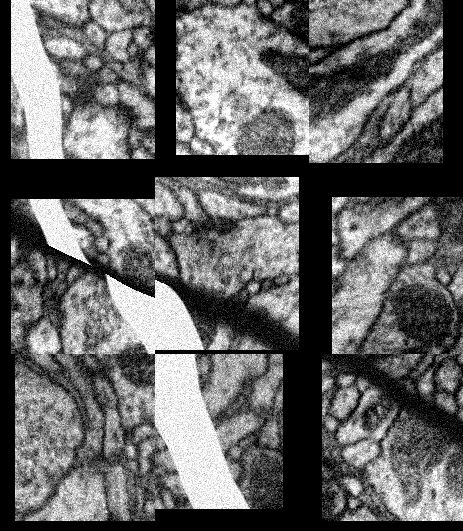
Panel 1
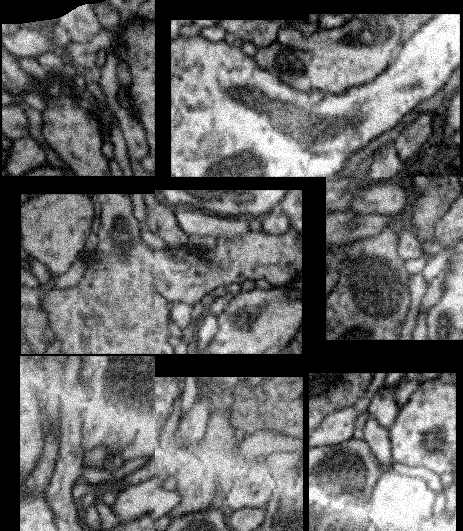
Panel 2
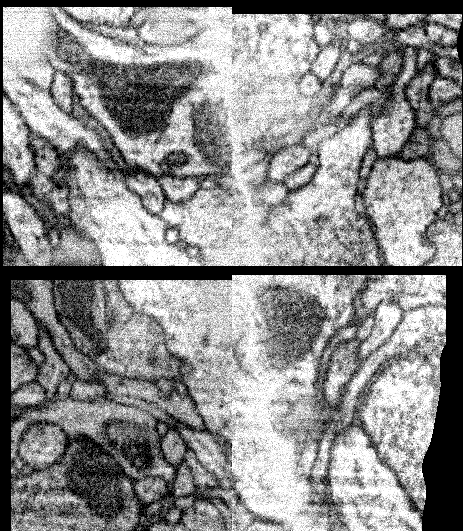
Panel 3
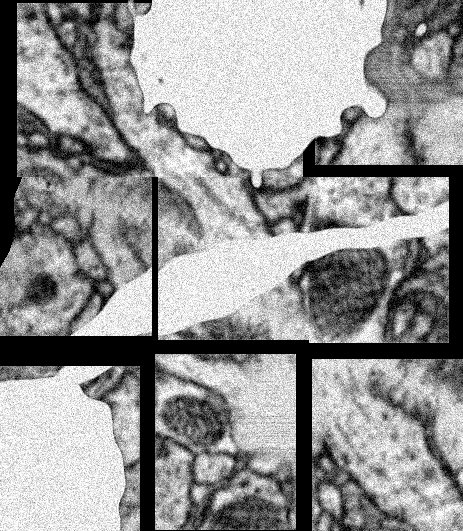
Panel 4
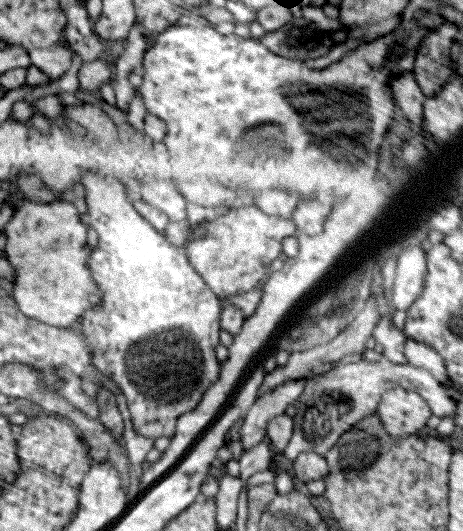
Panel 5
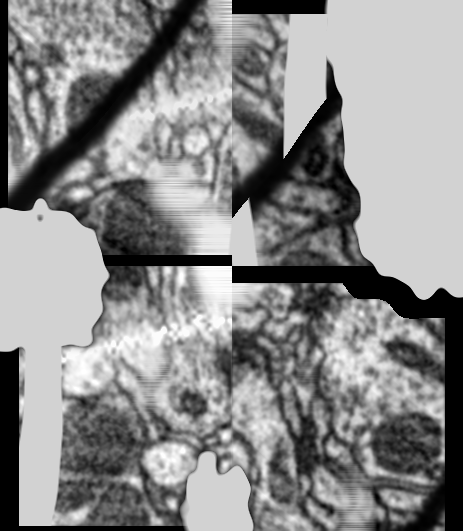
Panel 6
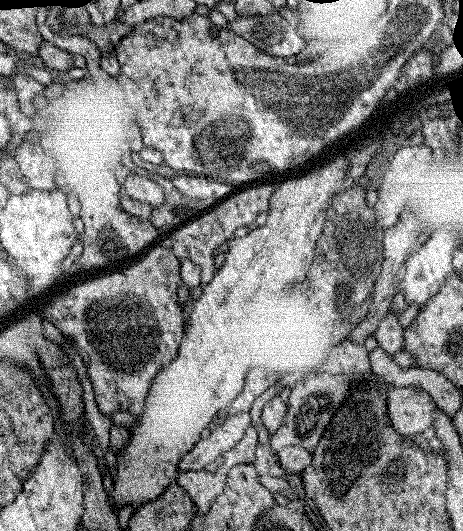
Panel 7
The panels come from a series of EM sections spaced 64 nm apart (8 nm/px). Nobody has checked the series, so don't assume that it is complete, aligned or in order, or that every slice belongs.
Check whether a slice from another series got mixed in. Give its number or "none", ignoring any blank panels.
none

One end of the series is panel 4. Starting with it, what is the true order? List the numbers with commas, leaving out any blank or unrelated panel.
4, 5, 3, 7, 1, 2, 6

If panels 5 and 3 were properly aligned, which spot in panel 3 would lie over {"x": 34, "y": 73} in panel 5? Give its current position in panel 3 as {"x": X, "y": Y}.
{"x": 419, "y": 30}

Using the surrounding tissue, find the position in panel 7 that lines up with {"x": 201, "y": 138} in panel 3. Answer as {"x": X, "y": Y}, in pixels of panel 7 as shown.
{"x": 246, "y": 149}

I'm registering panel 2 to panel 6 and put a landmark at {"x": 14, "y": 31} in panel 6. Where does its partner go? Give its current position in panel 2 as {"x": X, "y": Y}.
{"x": 54, "y": 331}

